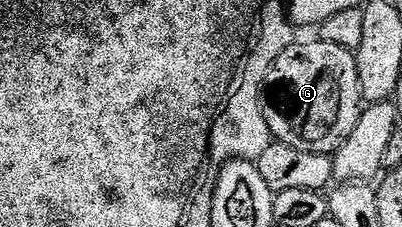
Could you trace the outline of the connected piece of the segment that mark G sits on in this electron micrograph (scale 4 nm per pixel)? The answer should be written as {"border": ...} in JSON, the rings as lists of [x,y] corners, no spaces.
{"border":[[[319,38],[294,42],[269,67],[261,86],[261,105],[276,143],[324,156],[336,153],[363,111],[356,55]]]}

